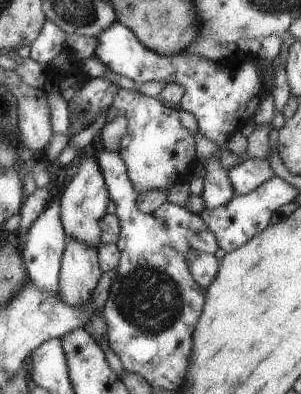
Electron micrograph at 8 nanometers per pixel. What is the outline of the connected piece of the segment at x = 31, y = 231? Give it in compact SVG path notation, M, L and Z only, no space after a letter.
M55 194L49 199L45 209L39 217L29 226L24 235L24 249L21 249L24 263L27 268L27 277L38 288L55 294L58 297L59 277L61 271L62 253L66 249L66 234L62 228L60 195Z

